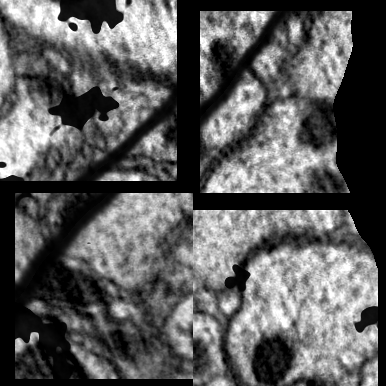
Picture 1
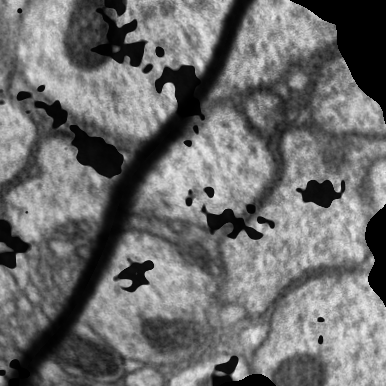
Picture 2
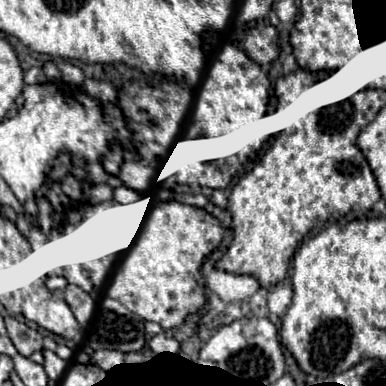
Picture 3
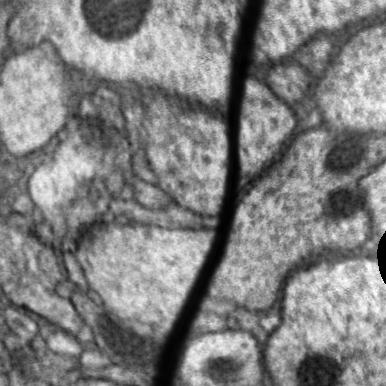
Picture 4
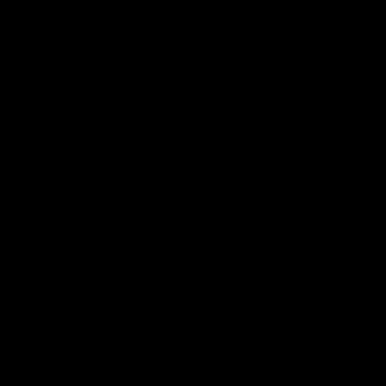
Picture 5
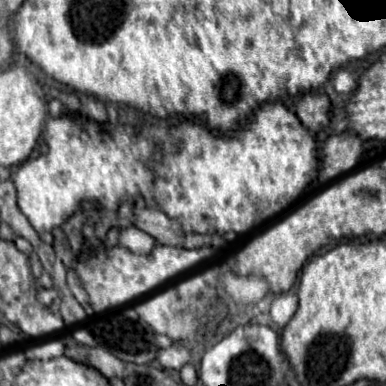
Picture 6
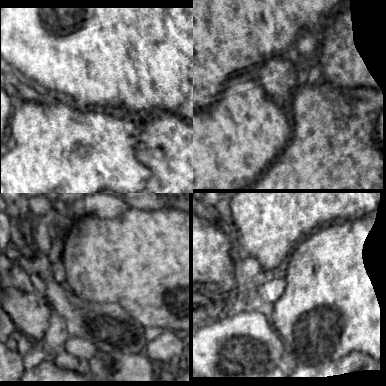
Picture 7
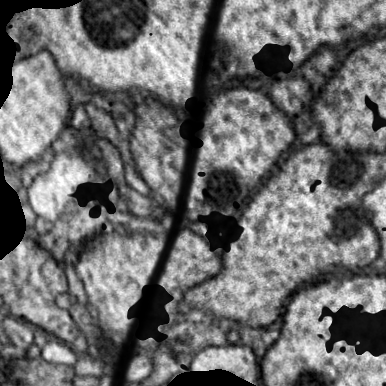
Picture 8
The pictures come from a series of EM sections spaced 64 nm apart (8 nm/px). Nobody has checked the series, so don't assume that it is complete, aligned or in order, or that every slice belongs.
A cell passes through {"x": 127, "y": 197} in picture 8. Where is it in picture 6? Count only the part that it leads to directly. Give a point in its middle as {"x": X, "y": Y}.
{"x": 159, "y": 226}

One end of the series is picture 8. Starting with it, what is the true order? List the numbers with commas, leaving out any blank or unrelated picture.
8, 4, 1, 3, 6, 2, 7

